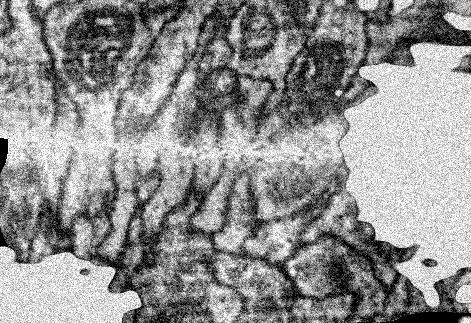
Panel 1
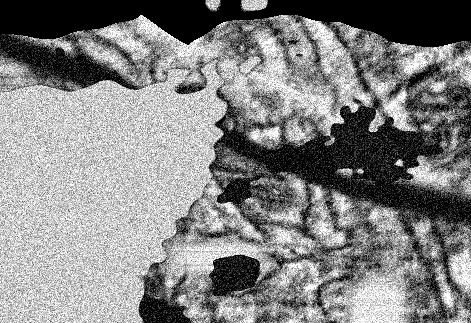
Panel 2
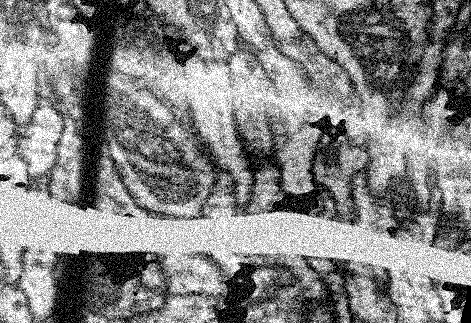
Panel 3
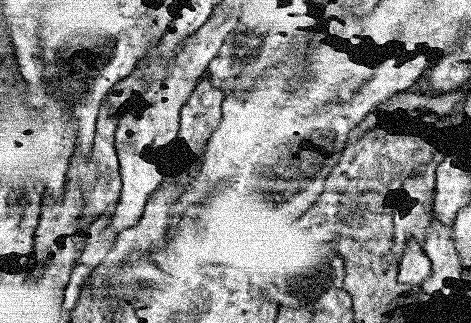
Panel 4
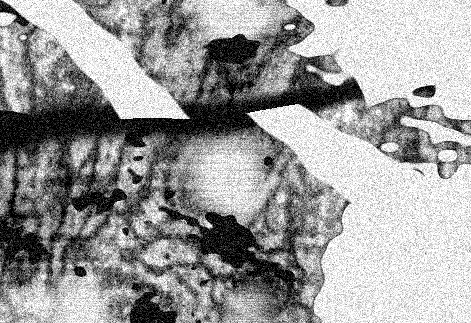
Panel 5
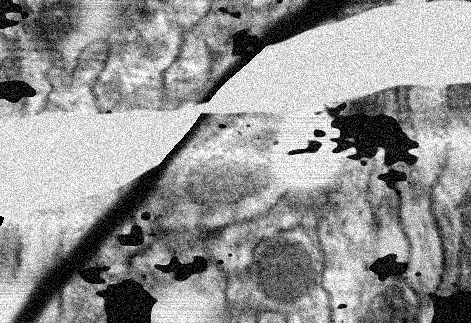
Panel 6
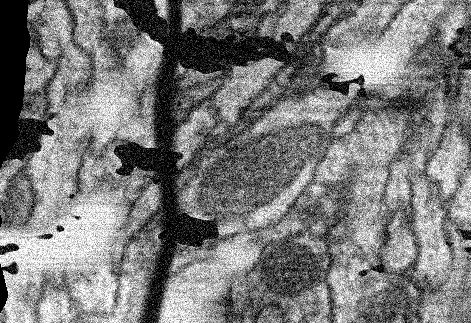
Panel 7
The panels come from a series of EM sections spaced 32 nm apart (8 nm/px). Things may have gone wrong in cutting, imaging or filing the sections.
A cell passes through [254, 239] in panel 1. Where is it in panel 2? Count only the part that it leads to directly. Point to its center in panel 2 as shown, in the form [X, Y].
[290, 243]

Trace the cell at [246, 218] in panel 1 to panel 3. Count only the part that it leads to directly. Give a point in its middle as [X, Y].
[219, 212]

